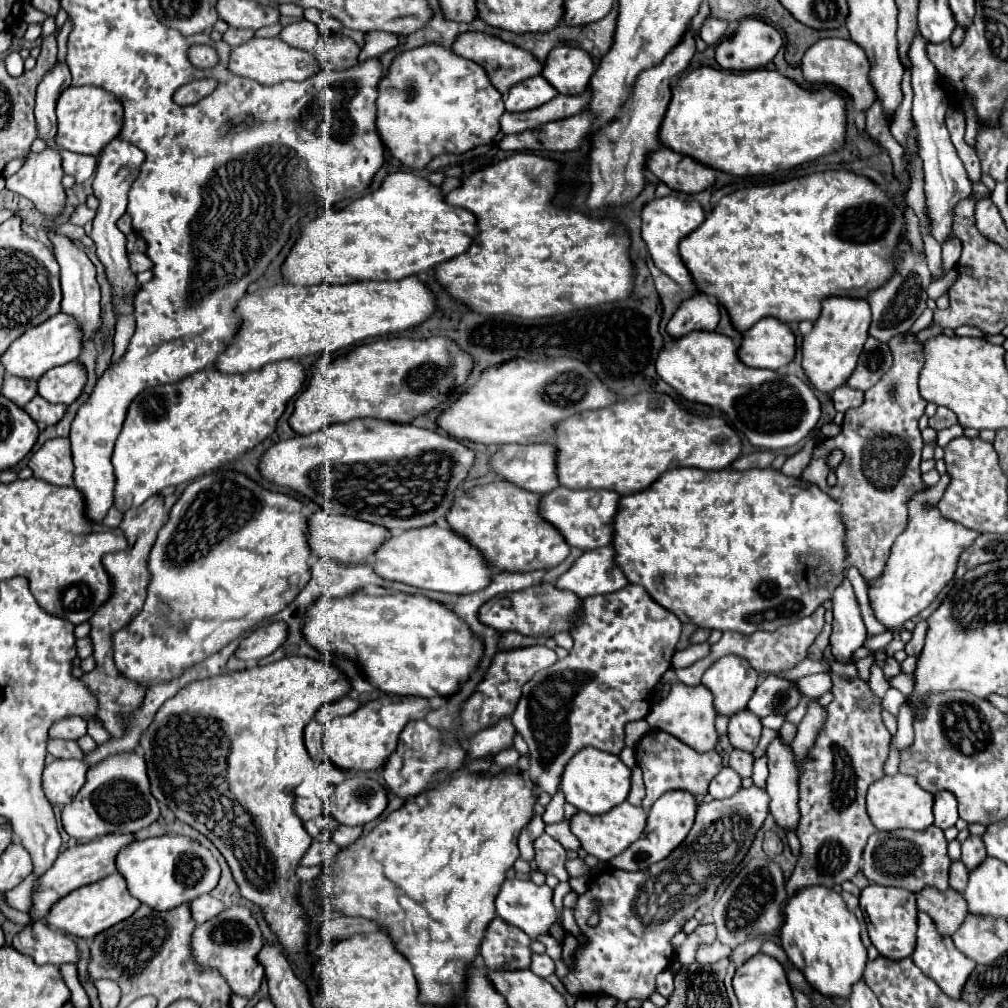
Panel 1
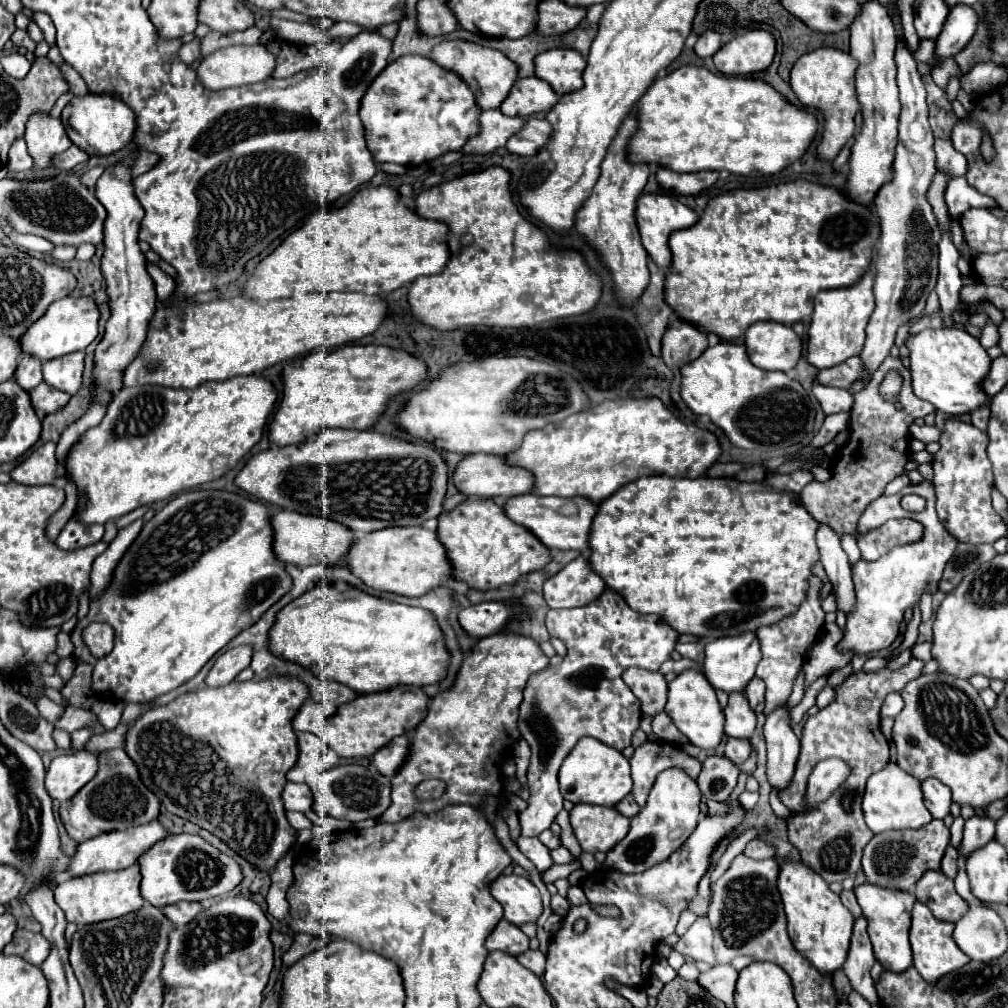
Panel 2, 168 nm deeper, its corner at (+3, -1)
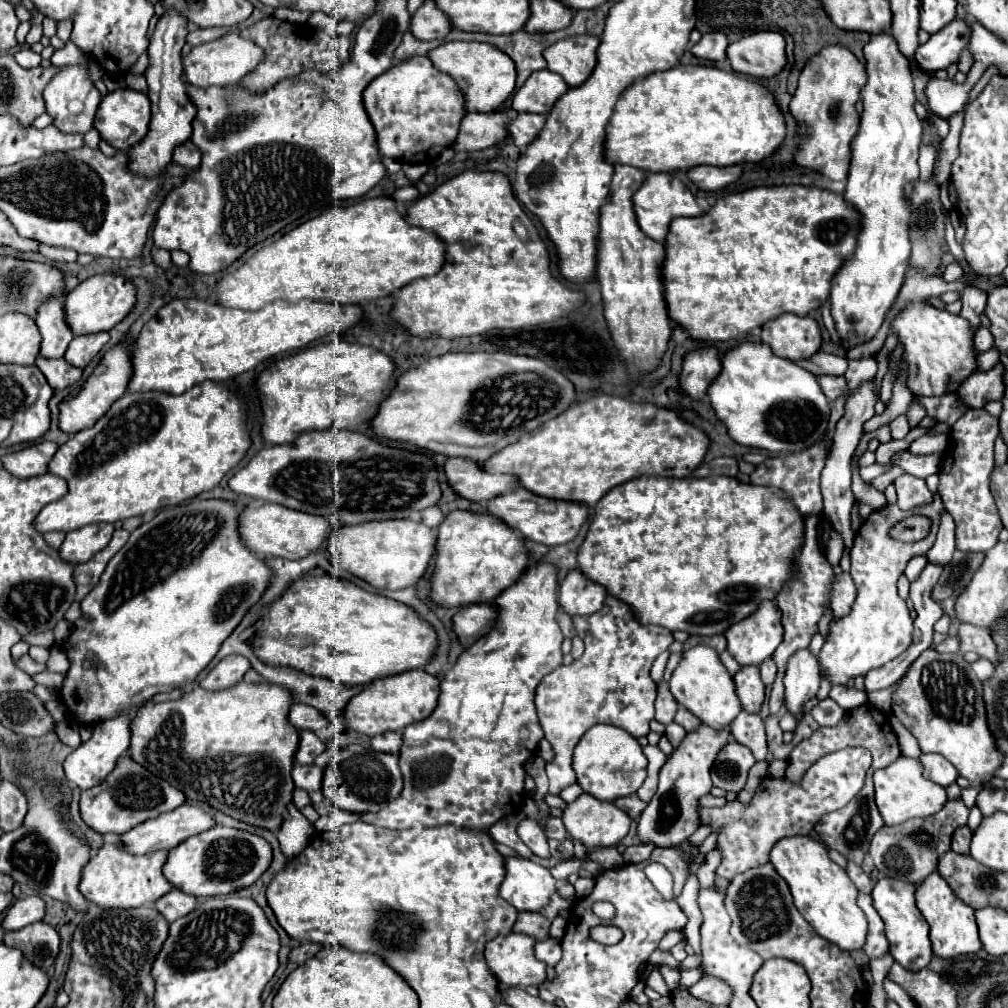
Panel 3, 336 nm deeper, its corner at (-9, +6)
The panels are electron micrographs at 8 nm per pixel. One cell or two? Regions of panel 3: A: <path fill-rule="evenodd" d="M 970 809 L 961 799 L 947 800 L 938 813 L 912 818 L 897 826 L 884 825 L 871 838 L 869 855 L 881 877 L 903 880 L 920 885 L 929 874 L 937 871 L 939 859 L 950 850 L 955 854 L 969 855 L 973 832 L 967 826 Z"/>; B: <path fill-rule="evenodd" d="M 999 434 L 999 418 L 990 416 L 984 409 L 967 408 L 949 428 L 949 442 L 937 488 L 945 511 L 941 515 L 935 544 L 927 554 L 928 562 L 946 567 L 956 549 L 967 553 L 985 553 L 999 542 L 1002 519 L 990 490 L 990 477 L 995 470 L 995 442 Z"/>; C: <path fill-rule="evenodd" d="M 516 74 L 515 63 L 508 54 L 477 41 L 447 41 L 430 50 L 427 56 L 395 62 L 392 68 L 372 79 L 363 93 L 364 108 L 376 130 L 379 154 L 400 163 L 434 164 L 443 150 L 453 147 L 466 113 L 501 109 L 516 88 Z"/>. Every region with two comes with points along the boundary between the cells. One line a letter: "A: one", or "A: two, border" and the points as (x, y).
A: two, border (966, 826), (960, 826), (952, 834), (951, 849)
B: two, border (944, 511), (949, 514), (954, 522), (954, 545), (956, 548)
C: two, border (428, 55), (427, 57), (457, 84), (462, 92), (465, 107), (468, 111)

